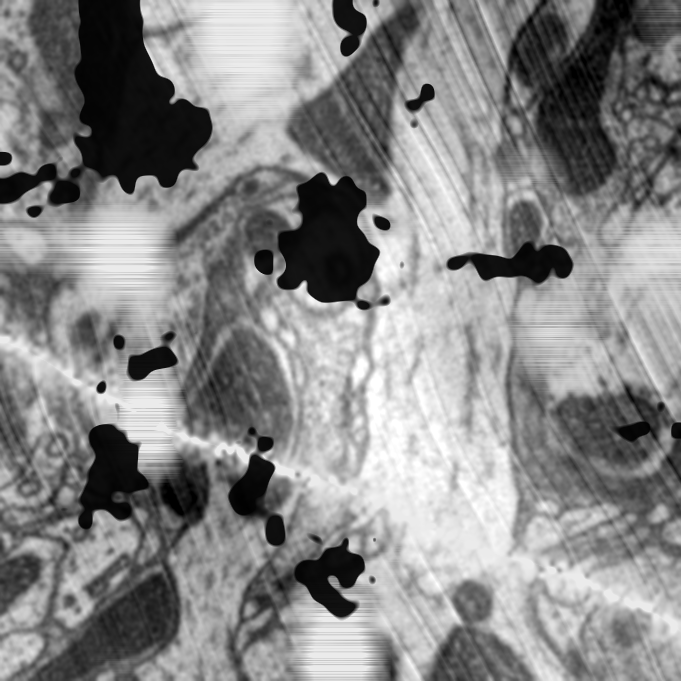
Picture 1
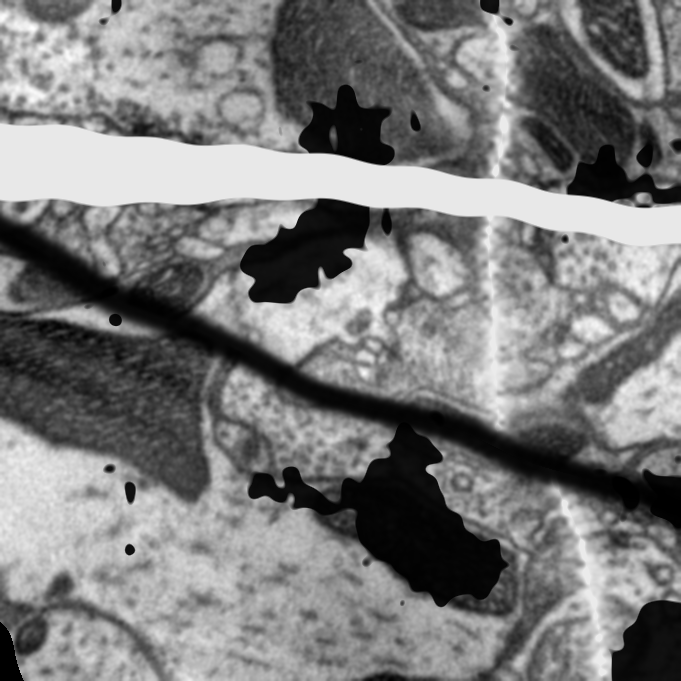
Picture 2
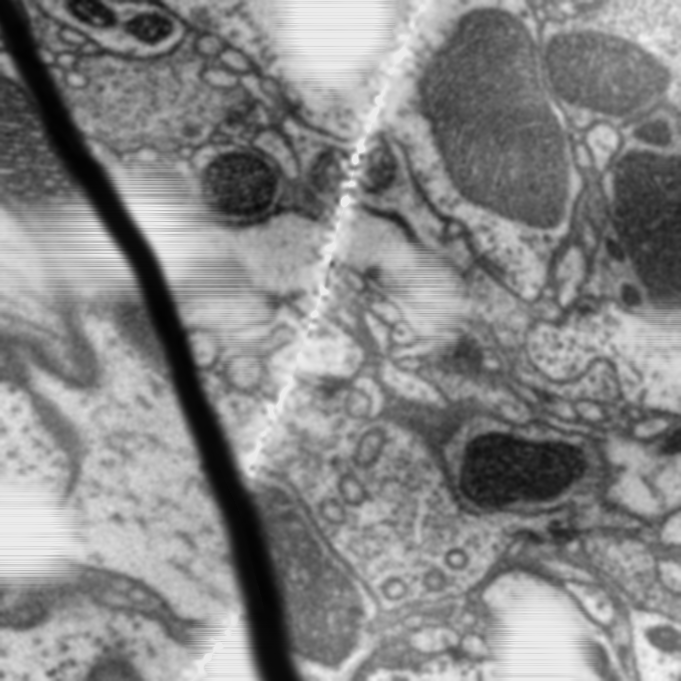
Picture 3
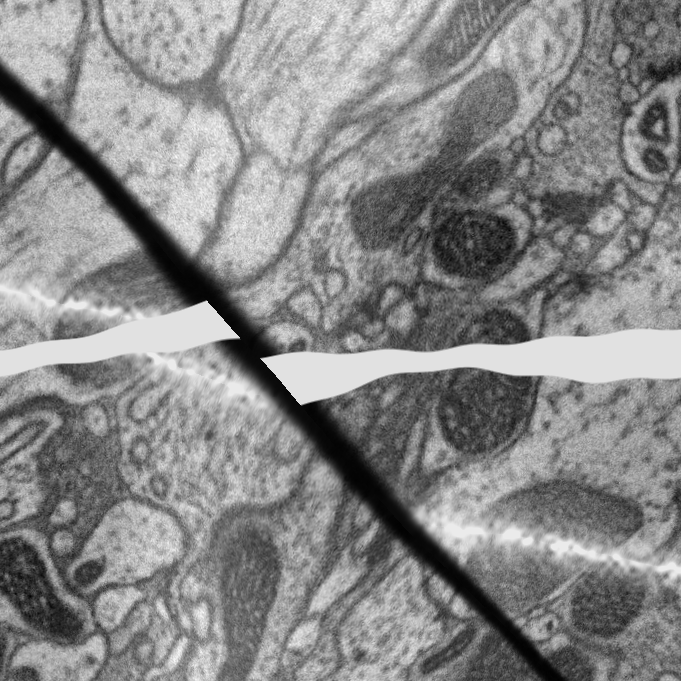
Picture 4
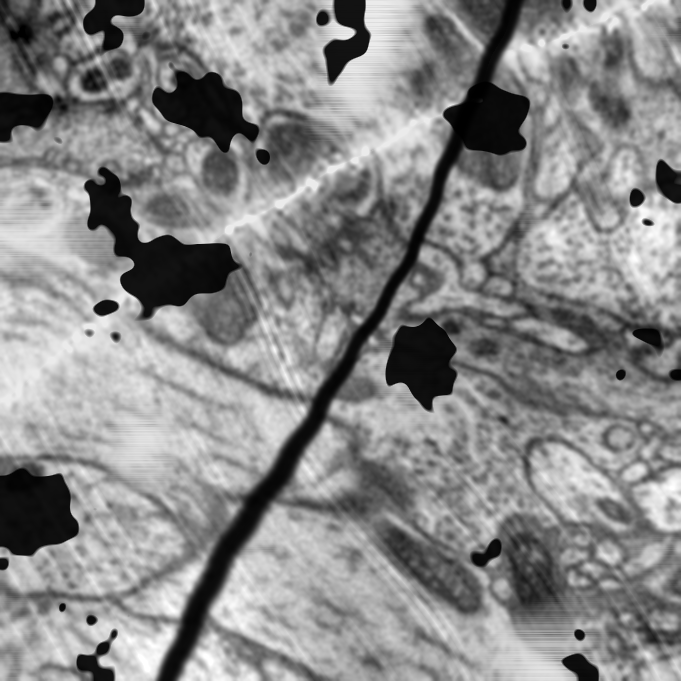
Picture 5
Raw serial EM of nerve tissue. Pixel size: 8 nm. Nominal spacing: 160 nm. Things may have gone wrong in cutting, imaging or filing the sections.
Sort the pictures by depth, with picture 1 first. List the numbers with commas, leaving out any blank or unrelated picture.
1, 2, 3, 4, 5

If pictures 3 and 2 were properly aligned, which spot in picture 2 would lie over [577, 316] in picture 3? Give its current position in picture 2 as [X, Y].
[531, 233]

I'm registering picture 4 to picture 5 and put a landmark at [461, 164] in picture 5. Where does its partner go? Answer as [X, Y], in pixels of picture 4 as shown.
[479, 564]

